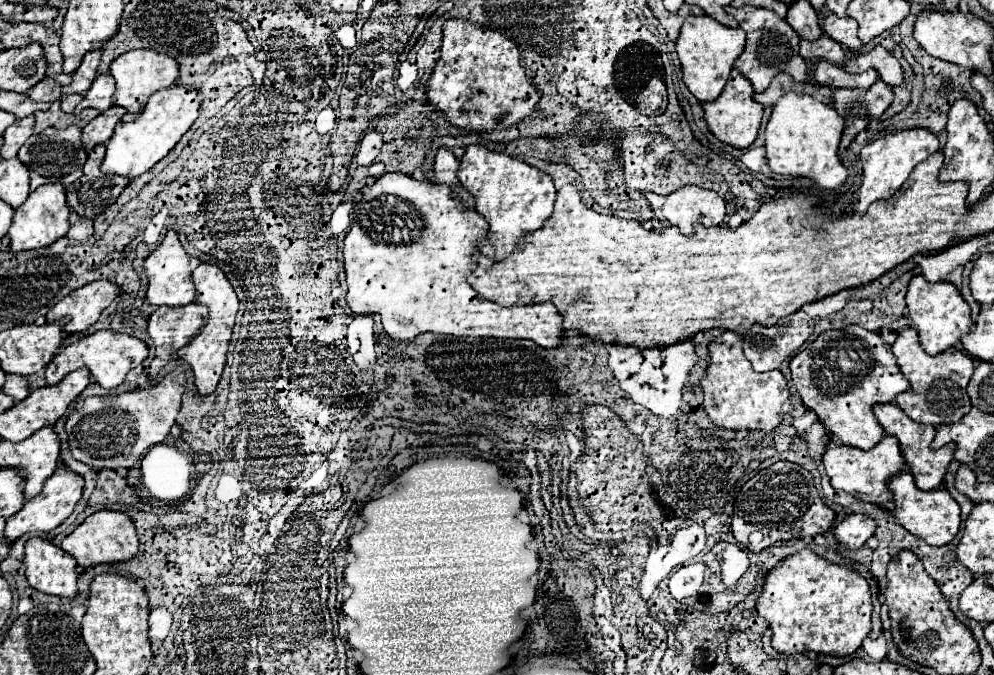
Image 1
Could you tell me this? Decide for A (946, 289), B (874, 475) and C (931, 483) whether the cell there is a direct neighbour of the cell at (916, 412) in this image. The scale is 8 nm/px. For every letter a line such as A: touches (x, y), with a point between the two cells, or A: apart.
A: touches (922, 346)
B: apart
C: touches (911, 417)

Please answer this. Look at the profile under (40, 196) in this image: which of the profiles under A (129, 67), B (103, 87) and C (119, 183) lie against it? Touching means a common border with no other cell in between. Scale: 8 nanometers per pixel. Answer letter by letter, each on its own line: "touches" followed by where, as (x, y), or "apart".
A: apart
B: apart
C: touches (66, 200)

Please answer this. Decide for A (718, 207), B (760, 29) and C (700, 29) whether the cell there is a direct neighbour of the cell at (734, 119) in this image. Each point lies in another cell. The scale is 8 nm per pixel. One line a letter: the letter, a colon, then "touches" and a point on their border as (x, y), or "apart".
A: apart
B: touches (746, 77)
C: touches (722, 88)

